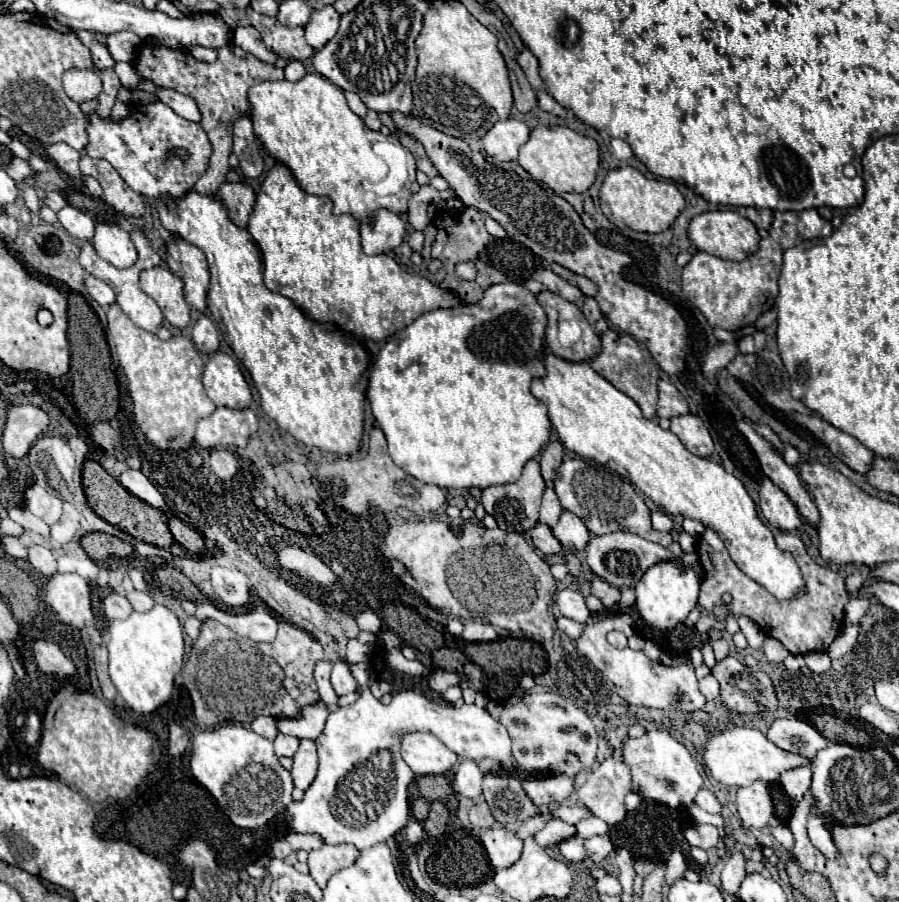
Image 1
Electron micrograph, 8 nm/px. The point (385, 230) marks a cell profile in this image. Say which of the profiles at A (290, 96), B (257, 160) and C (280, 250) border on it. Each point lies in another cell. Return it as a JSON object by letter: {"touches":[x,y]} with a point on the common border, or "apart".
{"A":{"touches":[376,213]},"B":"apart","C":{"touches":[364,251]}}

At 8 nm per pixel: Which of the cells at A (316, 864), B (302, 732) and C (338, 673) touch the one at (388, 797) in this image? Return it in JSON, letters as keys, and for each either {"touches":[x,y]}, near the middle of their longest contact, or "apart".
{"A":{"touches":[343,843]},"B":{"touches":[322,729]},"C":{"touches":[353,677]}}

